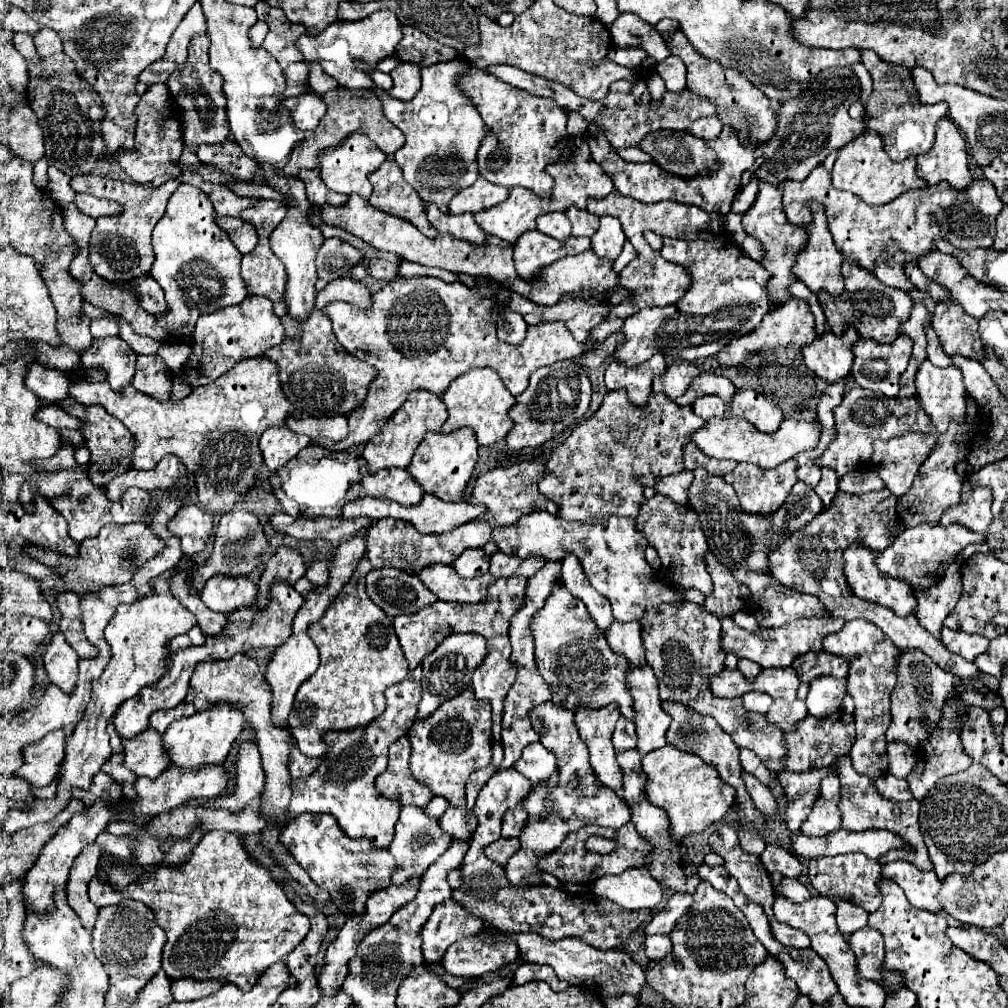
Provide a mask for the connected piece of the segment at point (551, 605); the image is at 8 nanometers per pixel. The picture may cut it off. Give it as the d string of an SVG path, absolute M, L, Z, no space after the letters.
M555 585L555 591L547 597L545 607L535 613L531 633L535 637L537 669L547 681L553 693L551 701L557 707L577 711L579 707L603 709L609 703L615 703L625 719L635 719L633 697L627 683L629 663L611 651L607 639L599 635L593 619L589 619L581 599L575 599L563 585Z

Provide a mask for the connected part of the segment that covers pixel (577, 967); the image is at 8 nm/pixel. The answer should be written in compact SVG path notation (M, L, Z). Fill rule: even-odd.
M503 933L503 937L511 939L519 947L519 955L523 957L523 961L549 965L553 967L553 971L557 973L561 981L567 981L569 985L591 987L601 997L615 997L623 993L639 997L639 991L645 983L645 973L641 971L641 967L633 963L631 957L623 951L601 951L583 943L581 939L571 939L571 937L559 939L559 941L551 941L535 933L529 933L529 935L527 933Z

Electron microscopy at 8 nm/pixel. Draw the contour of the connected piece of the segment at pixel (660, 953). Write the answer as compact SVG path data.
M649 935L645 939L645 955L649 959L665 959L671 953L671 937L669 935Z

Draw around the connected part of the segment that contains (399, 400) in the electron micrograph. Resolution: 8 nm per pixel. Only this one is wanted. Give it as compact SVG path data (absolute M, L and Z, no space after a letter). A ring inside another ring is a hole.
M411 277L391 279L381 291L371 295L371 307L361 309L351 303L329 303L323 313L333 323L333 333L339 343L361 361L369 363L379 371L371 393L365 403L351 413L349 435L339 443L327 443L315 439L315 443L331 449L345 451L351 445L361 445L371 439L383 425L383 419L391 417L413 391L429 391L443 395L453 379L469 369L489 367L499 373L505 387L519 395L527 389L529 375L555 361L581 357L581 343L575 343L573 335L563 323L541 323L531 327L531 345L507 345L495 335L495 323L500 306L493 299L477 295L461 283L441 283L435 277ZM451 295L473 295L457 301L457 317L453 305L451 317Z

